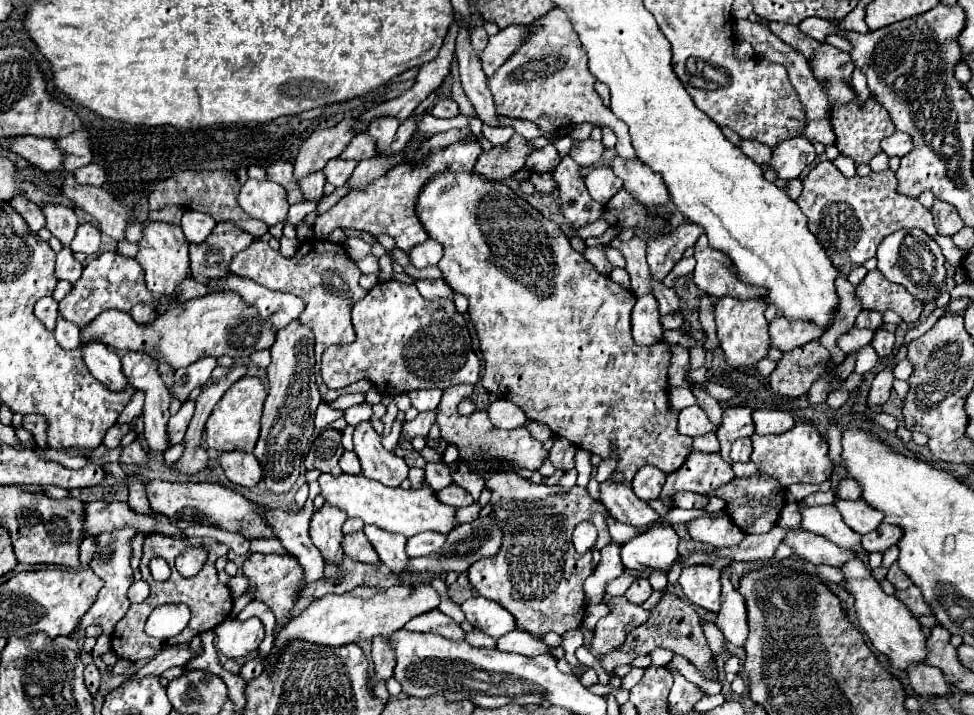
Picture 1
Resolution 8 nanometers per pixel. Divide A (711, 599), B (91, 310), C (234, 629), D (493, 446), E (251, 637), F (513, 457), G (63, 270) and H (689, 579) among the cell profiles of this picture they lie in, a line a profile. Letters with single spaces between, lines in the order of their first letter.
A H
B
C E
D F
G

